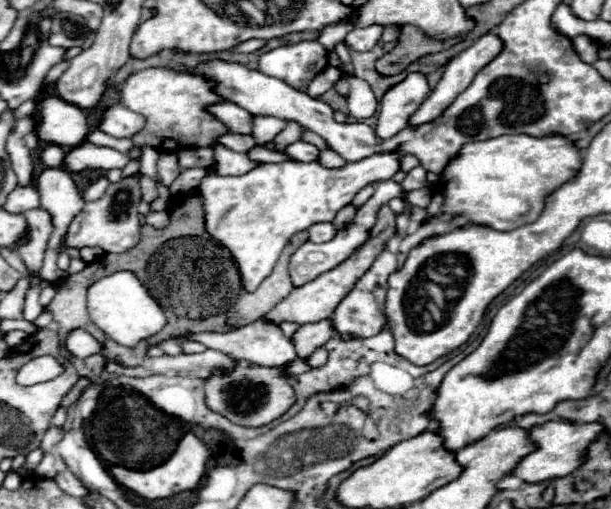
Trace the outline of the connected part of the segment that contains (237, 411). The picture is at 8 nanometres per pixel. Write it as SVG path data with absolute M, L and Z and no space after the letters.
M239 362L233 368L213 368L205 378L205 406L243 428L257 428L281 418L293 404L293 388L289 388L287 366L259 366Z

